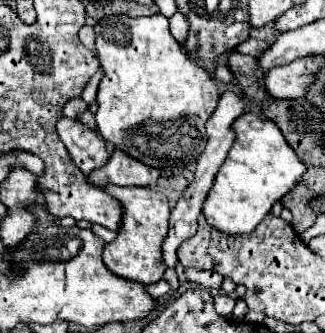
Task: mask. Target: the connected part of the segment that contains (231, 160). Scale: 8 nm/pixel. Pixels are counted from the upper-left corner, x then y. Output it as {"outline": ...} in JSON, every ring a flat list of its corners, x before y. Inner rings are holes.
{"outline":[[243,113,233,123,233,129,237,133,237,139,229,149,229,155,223,161,215,183,203,203,203,215,221,233,243,235,251,233,263,221,273,203,281,201,283,195,295,189,307,167,299,161,273,121,261,119,255,113]]}

